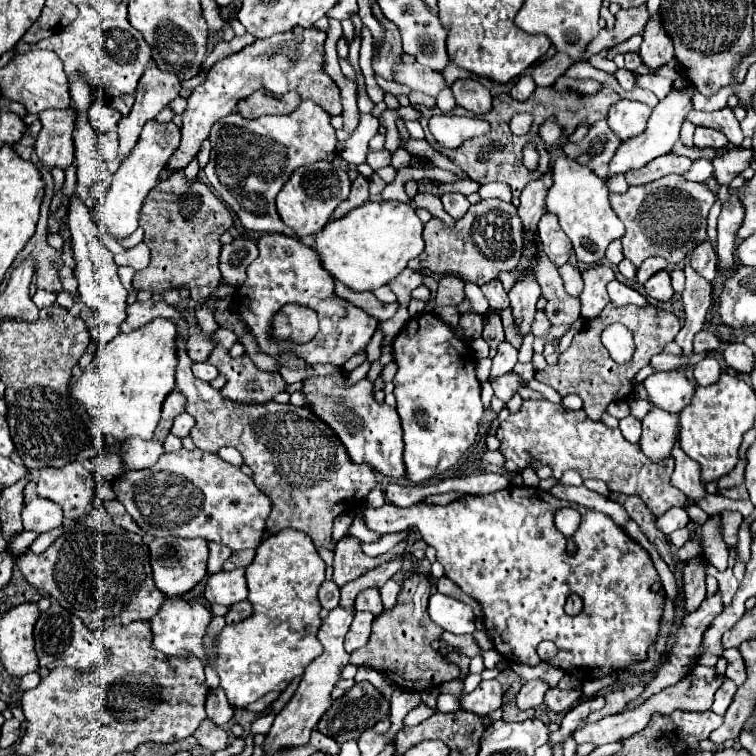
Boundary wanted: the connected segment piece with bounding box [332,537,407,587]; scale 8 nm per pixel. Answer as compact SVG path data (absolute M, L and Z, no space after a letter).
M344 537L338 541L336 549L334 549L334 583L338 587L346 585L348 581L358 579L360 575L368 573L370 569L382 565L384 561L394 559L396 555L400 555L407 547L407 542L398 543L392 551L378 555L378 557L368 557L362 553L361 541L354 537Z

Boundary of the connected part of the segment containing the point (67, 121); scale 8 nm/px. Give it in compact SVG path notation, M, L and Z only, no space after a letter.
M48 109L38 113L38 119L42 121L42 131L34 145L36 155L48 169L66 169L74 163L72 133L76 127L76 109Z

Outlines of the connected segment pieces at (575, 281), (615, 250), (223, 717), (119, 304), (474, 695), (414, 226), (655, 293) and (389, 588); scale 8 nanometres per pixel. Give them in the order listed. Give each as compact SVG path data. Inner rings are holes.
M566 263L564 267L560 267L558 271L560 271L560 277L562 277L562 281L564 281L564 289L568 291L568 295L580 299L580 291L582 291L582 287L584 287L580 273L578 273L570 263Z
M612 241L610 245L608 245L608 249L606 249L606 259L610 261L610 265L618 265L624 257L622 257L622 245L620 245L620 241Z
M222 689L210 693L210 697L206 701L206 713L208 713L208 719L212 719L212 723L216 723L216 725L224 725L232 719L234 711Z
M76 197L72 199L72 203L68 207L68 229L72 235L72 257L76 261L74 277L78 281L78 297L104 323L120 325L126 319L128 291L122 287L122 283L118 279L118 265L114 263L114 255L98 239L98 227L90 215L90 209L86 205L78 205Z
M498 679L482 681L470 695L462 697L462 709L484 717L502 705L502 695L504 691Z
M368 201L352 213L330 221L316 237L322 267L354 291L374 291L394 279L408 261L424 251L424 223L410 203Z
M658 271L656 275L652 275L646 283L644 283L644 289L646 293L660 301L660 303L668 303L672 297L674 297L674 289L670 285L670 275L668 271Z
M386 581L384 583L384 587L380 587L380 595L382 595L382 603L384 603L384 607L386 609L390 609L390 607L394 607L396 605L396 597L398 597L398 593L400 593L400 585L396 583L396 581Z

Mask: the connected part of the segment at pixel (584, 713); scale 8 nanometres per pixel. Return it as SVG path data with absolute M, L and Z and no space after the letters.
M596 695L596 697L592 697L592 699L586 699L586 701L578 703L576 707L572 707L572 709L564 715L560 729L550 735L550 745L556 745L556 743L560 743L560 741L566 741L566 739L576 731L576 727L578 727L580 721L584 721L592 711L598 711L598 709L602 709L602 707L604 707L604 695Z

